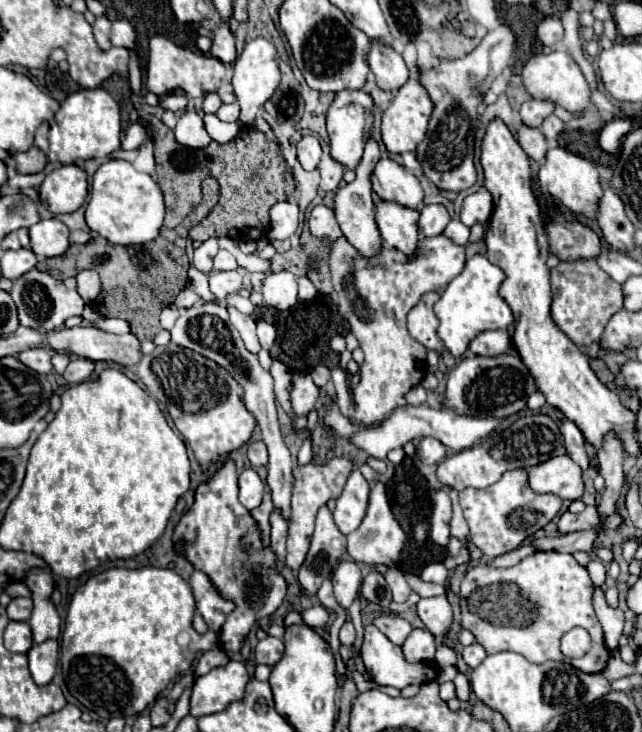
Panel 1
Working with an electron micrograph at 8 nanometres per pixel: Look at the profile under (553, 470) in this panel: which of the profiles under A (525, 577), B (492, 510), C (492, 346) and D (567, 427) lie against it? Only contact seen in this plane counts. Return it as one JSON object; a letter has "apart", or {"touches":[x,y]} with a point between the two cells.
{"A":"apart","B":{"touches":[540,492]},"C":"apart","D":{"touches":[574,461]}}

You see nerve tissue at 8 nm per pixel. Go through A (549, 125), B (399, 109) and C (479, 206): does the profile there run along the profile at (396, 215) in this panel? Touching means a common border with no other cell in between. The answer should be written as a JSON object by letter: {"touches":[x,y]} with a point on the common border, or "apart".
{"A":"apart","B":"apart","C":"apart"}

